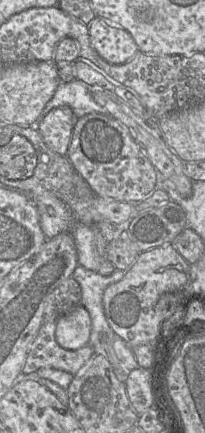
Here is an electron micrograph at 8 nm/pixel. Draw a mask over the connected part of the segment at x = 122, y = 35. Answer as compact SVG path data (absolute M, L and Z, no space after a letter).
M97 16L88 24L88 34L92 47L110 64L124 64L139 51L127 30Z

